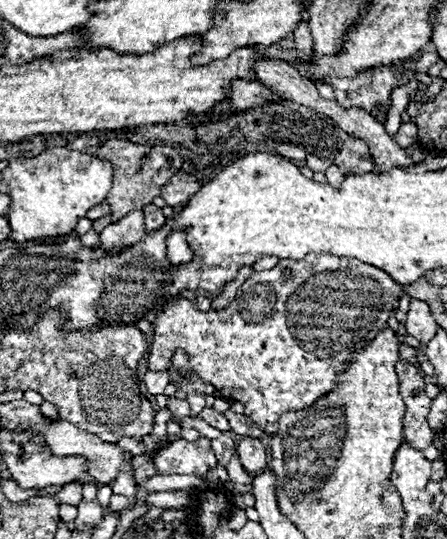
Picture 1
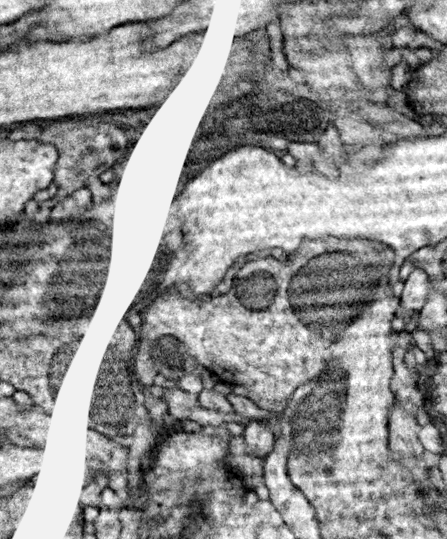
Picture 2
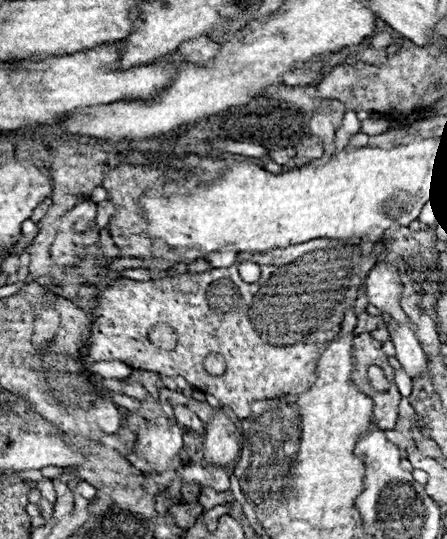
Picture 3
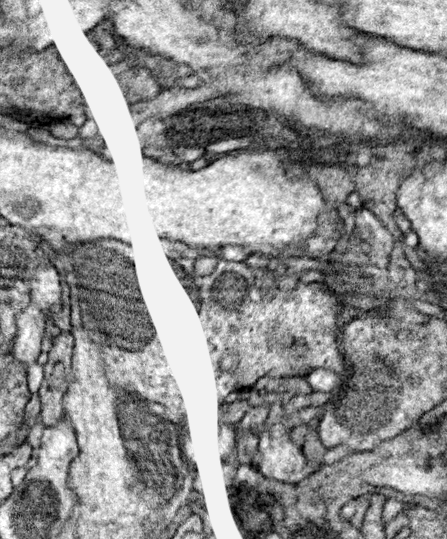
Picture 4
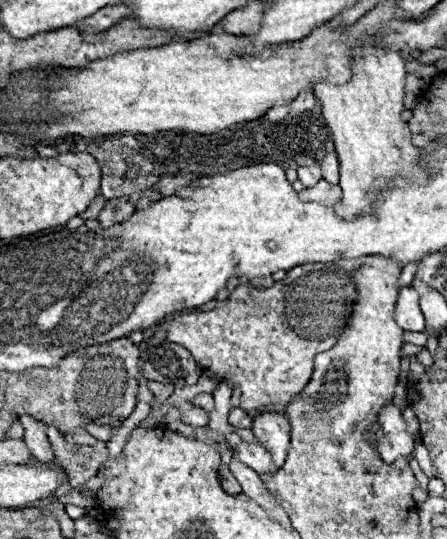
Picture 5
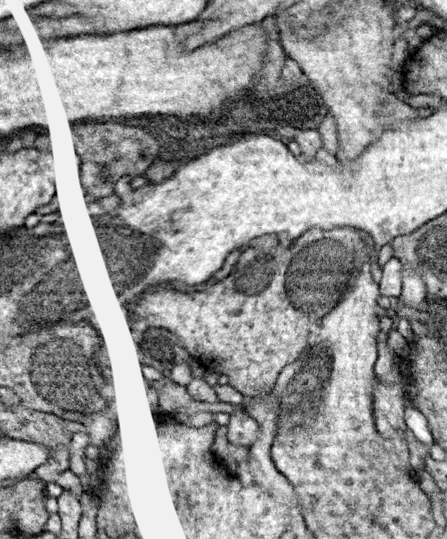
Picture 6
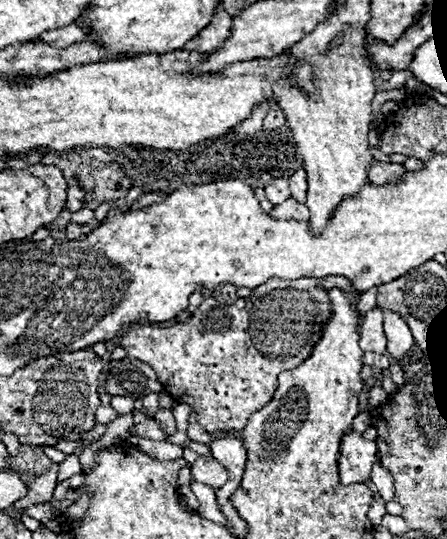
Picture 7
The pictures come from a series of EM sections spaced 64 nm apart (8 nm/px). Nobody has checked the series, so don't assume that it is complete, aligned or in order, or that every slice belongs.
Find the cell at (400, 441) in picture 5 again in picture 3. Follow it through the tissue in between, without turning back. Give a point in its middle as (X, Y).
(405, 520)

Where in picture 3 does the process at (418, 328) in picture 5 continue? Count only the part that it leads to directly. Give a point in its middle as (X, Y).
(382, 284)

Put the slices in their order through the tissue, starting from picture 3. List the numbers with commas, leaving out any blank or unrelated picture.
3, 4, 1, 2, 6, 7, 5

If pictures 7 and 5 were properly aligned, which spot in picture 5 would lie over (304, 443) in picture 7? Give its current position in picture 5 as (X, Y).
(345, 423)

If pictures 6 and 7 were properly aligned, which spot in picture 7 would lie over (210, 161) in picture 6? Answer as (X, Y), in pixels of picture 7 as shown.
(178, 199)

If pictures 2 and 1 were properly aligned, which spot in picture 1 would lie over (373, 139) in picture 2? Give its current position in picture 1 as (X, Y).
(377, 165)

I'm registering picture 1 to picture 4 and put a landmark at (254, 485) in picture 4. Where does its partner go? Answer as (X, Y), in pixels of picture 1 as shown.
(209, 484)

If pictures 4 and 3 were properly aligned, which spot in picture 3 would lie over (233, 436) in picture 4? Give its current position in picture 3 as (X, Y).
(208, 437)

